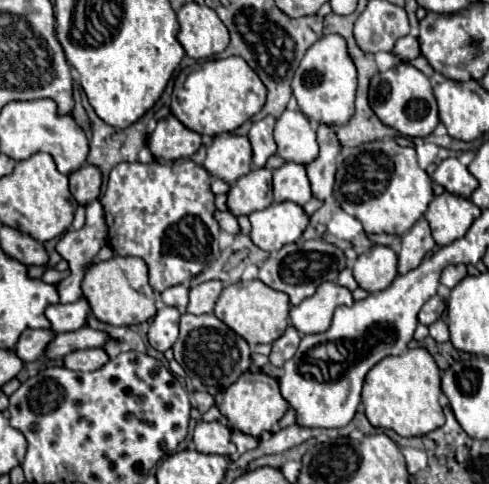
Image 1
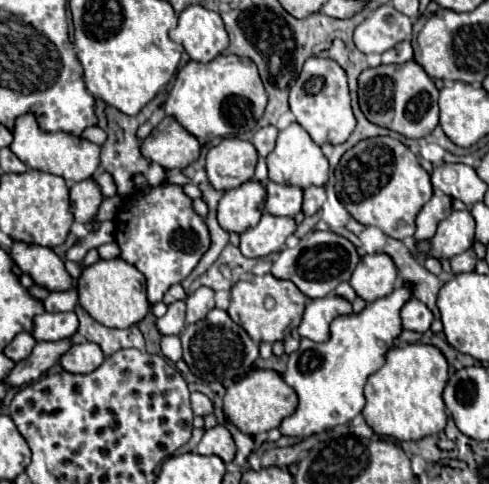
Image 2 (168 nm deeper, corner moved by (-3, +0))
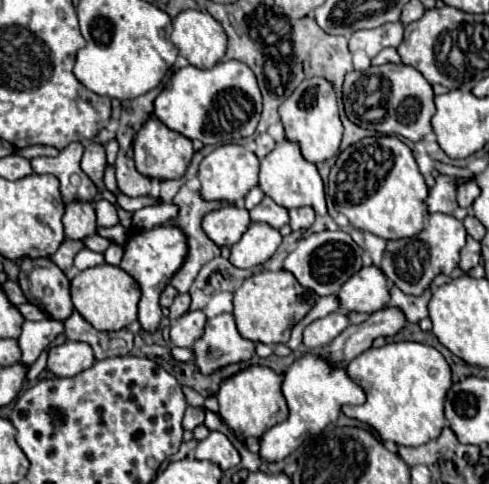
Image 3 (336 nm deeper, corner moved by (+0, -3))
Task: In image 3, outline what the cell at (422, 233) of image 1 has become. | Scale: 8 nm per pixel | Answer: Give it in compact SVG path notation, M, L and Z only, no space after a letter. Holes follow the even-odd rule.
M440 175L436 179L436 185L430 189L426 197L426 211L428 213L452 213L458 203L456 203L456 183L460 179Z

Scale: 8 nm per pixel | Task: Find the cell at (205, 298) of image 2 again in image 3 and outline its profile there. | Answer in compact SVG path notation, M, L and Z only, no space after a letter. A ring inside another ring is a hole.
M202 309L188 311L182 317L178 317L172 323L172 327L170 327L170 341L172 341L172 345L190 347L202 335L204 323L206 323L206 315L204 315Z

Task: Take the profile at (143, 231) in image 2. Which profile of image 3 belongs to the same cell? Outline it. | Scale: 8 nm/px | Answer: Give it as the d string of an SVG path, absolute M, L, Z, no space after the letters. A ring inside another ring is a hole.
M164 223L152 229L134 229L128 237L128 241L124 243L124 257L120 267L130 273L140 289L142 289L142 299L138 305L138 321L142 325L142 329L146 331L154 331L162 319L162 309L158 305L158 299L164 291L166 285L170 285L170 279L178 273L178 269L184 265L186 261L186 253L188 253L188 245L186 245L186 233L182 233L182 229L178 229L178 225L174 223Z

